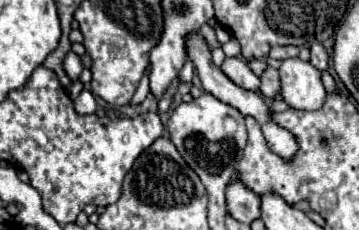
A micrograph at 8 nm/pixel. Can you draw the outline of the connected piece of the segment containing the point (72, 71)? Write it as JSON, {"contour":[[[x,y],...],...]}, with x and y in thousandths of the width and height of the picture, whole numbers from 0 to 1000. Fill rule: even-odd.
{"contour":[[[192,226],[181,252],[175,252],[175,304],[181,322],[198,339],[198,348],[214,348],[231,287],[226,287],[226,252],[209,235],[209,226]]]}

